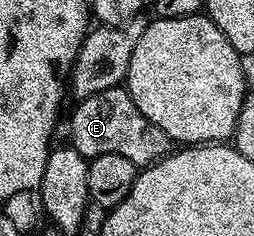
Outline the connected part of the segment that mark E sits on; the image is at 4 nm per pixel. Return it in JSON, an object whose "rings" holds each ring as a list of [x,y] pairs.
{"rings":[[[127,88],[100,89],[96,93],[87,94],[84,102],[72,113],[72,122],[68,125],[68,133],[72,136],[71,148],[77,149],[86,158],[98,155],[123,155],[138,167],[147,167],[168,157],[173,152],[174,142],[162,127],[154,127],[150,119],[146,119],[138,111],[134,99]]]}

